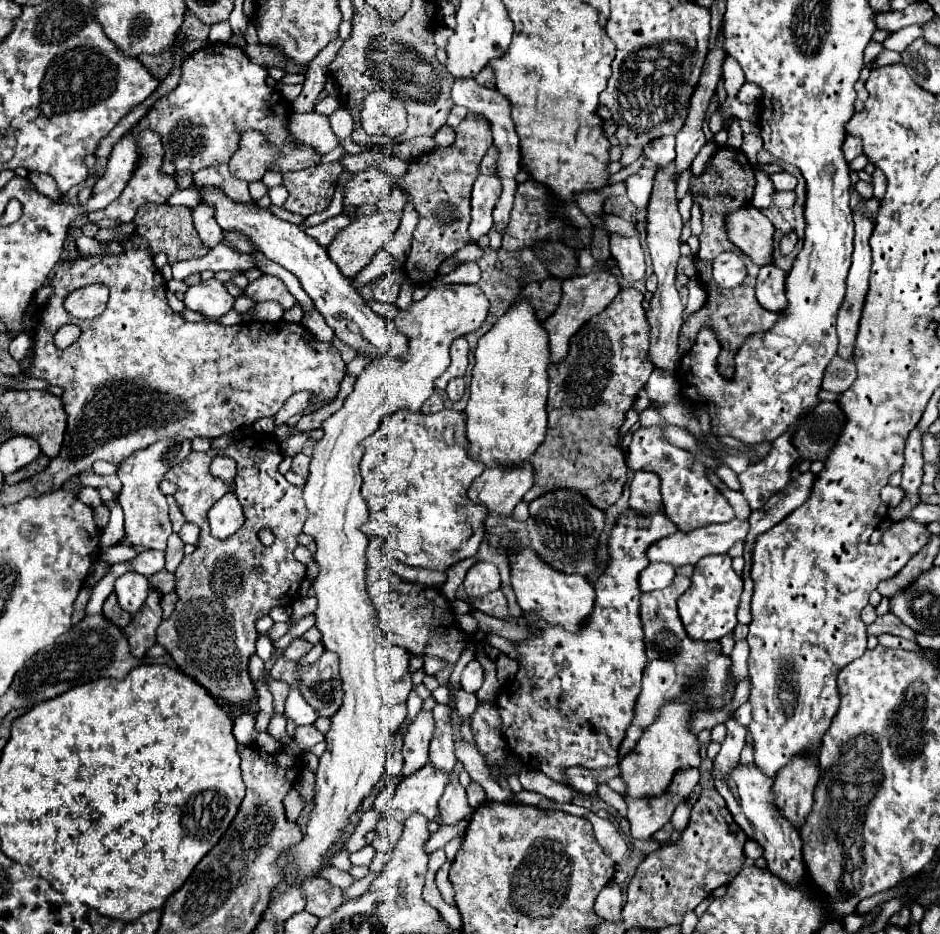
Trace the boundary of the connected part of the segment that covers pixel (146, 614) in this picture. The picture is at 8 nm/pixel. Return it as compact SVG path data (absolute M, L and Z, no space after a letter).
M151 589L141 611L135 613L131 623L123 629L123 635L127 637L131 655L135 659L143 659L147 649L155 645L155 631L163 619L161 609L159 609L159 597L161 595L155 593L155 589Z

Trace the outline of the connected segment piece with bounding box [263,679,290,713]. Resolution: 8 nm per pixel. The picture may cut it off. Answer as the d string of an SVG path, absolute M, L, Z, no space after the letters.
M263 679L273 695L273 709L275 713L283 713L283 707L285 707L285 699L289 695L290 687L287 683L277 681L275 679Z

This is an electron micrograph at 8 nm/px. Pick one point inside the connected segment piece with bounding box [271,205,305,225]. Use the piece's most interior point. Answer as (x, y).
(279, 211)

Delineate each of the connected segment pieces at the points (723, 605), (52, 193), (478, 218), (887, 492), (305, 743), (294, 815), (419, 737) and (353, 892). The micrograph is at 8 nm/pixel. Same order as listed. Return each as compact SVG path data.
M709 555L695 565L689 589L679 597L677 609L687 635L695 641L719 641L737 625L737 605L743 591L743 579L733 571L731 557Z
M29 171L29 181L39 189L39 193L47 195L47 197L49 197L49 199L53 199L53 201L61 201L61 195L57 193L55 179L51 179L51 175Z
M477 177L471 195L471 223L469 241L479 241L491 229L491 209L495 207L495 197L499 197L497 177Z
M886 485L880 491L880 498L883 499L883 503L885 503L887 507L895 507L895 505L899 505L901 497L903 497L903 489L899 489L899 487Z
M303 725L303 727L297 727L293 739L304 752L307 752L310 746L324 741L325 736L317 729L311 729L311 725Z
M295 787L285 795L283 805L285 805L285 817L287 817L287 821L297 821L301 811L303 811L303 801L301 801L301 795L299 795L299 791Z
M421 711L417 715L417 719L407 727L405 735L403 735L403 777L413 775L415 771L419 771L421 767L427 765L429 757L427 757L427 745L431 741L431 729L433 729L433 721L431 721L431 711Z
M369 873L367 877L363 877L361 881L355 881L351 887L347 887L347 889L343 889L343 897L345 899L353 899L353 897L359 897L373 881L375 881L375 877L377 877L377 873Z

